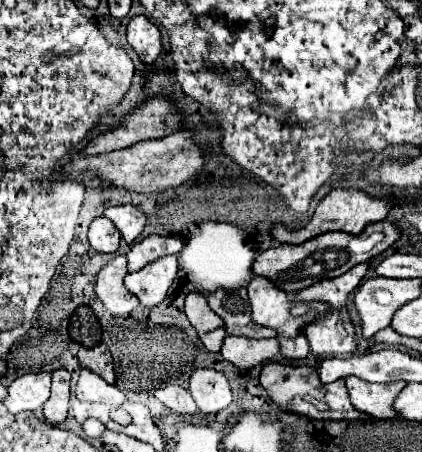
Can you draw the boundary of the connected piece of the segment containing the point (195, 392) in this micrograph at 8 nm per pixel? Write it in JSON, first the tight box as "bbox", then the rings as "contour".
{"bbox":[190,369,232,413],"contour":[[[196,369],[190,377],[190,393],[200,413],[218,413],[232,403],[228,379],[214,369]]]}

